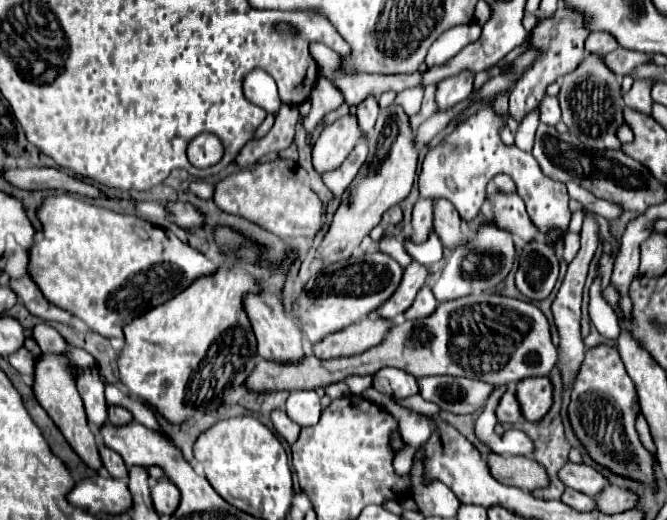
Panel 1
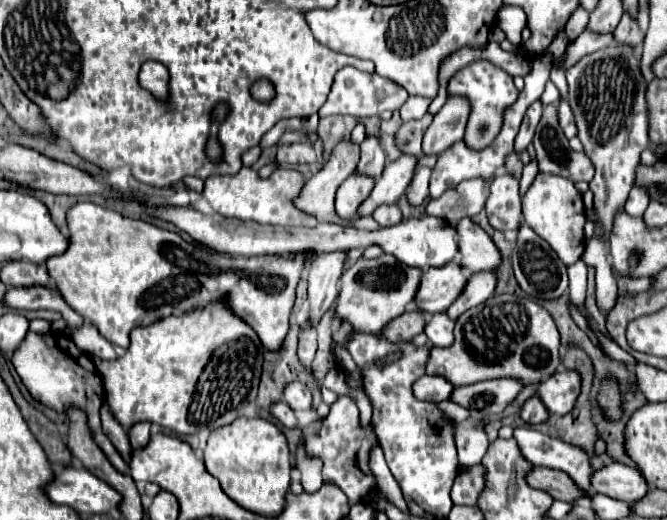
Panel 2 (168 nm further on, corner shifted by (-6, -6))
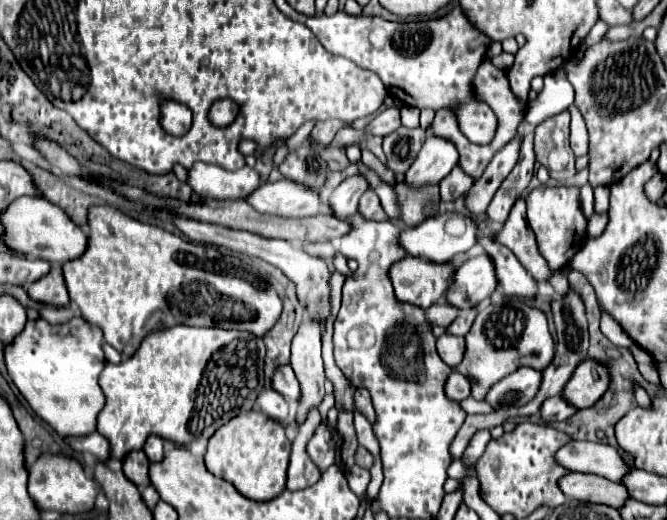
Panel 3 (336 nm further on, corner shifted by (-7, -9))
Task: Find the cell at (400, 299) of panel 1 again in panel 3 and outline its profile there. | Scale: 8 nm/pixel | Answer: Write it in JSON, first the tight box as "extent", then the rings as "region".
{"extent":[447,250,497,310],"region":[[[483,250],[481,254],[471,254],[457,270],[455,270],[455,278],[453,284],[447,292],[447,302],[461,308],[461,310],[477,310],[479,304],[489,298],[495,290],[497,290],[497,276],[495,276],[495,264],[491,260],[491,256],[487,256]]]}

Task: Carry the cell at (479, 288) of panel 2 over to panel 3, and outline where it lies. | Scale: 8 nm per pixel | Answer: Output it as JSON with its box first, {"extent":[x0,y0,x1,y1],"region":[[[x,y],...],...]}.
{"extent":[447,316,471,336],"region":[[[459,316],[459,318],[447,328],[447,334],[453,334],[453,336],[465,336],[465,334],[469,332],[469,328],[471,328],[471,324],[469,324],[463,316]]]}

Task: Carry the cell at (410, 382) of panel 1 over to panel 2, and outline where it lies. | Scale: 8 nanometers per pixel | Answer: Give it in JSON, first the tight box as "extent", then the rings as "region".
{"extent":[414,377,454,401],"region":[[[420,377],[414,381],[414,397],[420,397],[420,401],[446,401],[452,393],[454,385],[450,385],[444,377]]]}

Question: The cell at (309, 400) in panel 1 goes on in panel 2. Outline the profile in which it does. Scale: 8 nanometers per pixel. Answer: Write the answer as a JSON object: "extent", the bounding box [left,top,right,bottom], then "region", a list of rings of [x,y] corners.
{"extent":[284,383,312,411],"region":[[[290,383],[284,389],[284,401],[294,409],[294,411],[306,411],[312,409],[312,393],[306,389],[302,383]]]}

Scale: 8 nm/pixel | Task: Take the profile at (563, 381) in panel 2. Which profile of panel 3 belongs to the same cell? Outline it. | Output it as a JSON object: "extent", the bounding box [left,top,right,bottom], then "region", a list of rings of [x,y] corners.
{"extent":[563,358,611,408],"region":[[[585,358],[575,368],[571,380],[563,390],[563,396],[575,408],[587,408],[593,406],[603,396],[603,392],[607,392],[609,384],[611,384],[611,376],[607,366],[599,364],[597,360]]]}

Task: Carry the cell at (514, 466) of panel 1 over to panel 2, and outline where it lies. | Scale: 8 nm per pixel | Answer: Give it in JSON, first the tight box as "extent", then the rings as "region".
{"extent":[526,467,582,501],"region":[[[532,467],[526,473],[526,483],[534,489],[542,489],[552,495],[552,499],[560,501],[576,501],[582,497],[582,491],[572,483],[572,479],[556,469],[548,467]]]}

